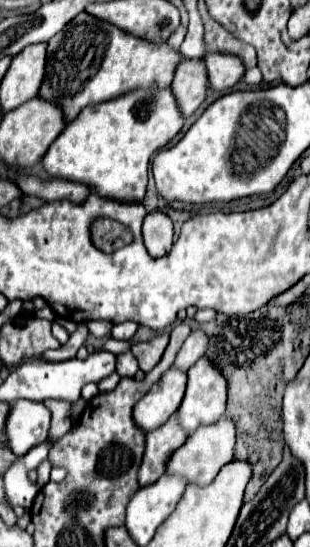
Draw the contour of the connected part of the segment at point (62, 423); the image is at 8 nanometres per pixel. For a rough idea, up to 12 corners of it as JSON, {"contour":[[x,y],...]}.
{"contour":[[46,399],[52,413],[50,435],[54,443],[72,427],[70,403]]}

